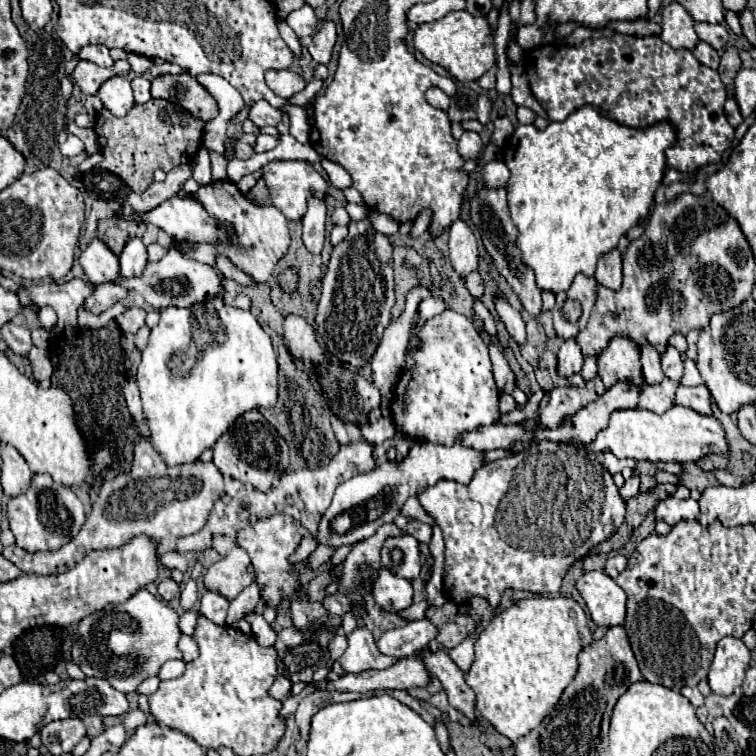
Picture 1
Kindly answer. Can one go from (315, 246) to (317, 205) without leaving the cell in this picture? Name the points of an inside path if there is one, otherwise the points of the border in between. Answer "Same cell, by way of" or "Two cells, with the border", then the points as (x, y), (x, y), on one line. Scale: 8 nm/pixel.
Same cell, by way of (318, 226)

